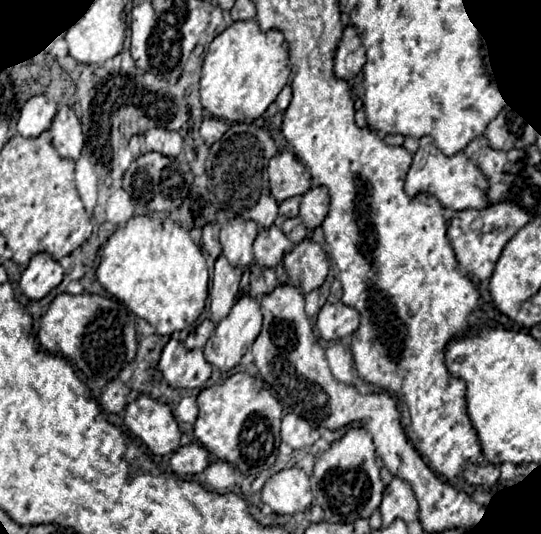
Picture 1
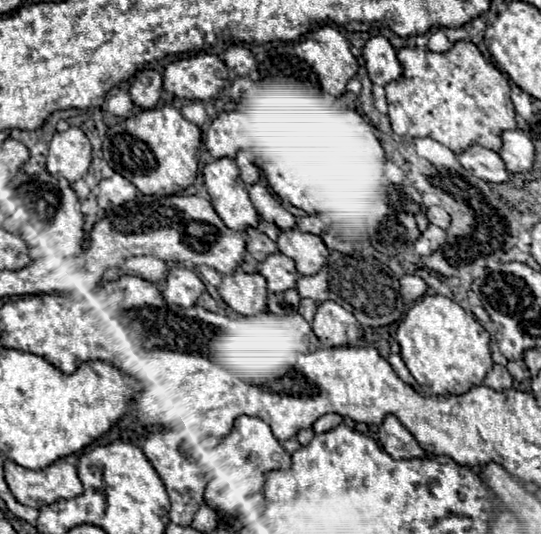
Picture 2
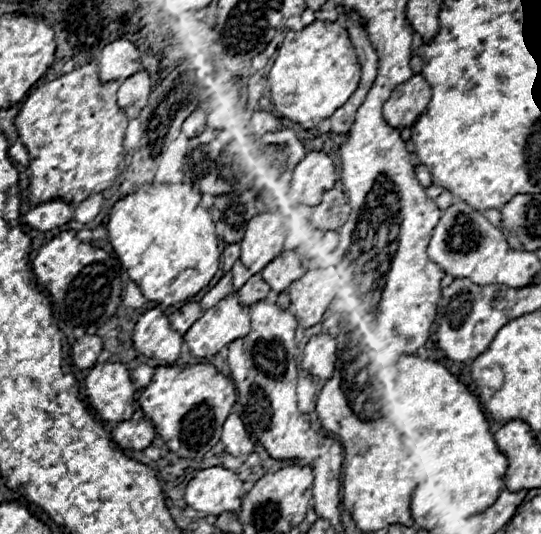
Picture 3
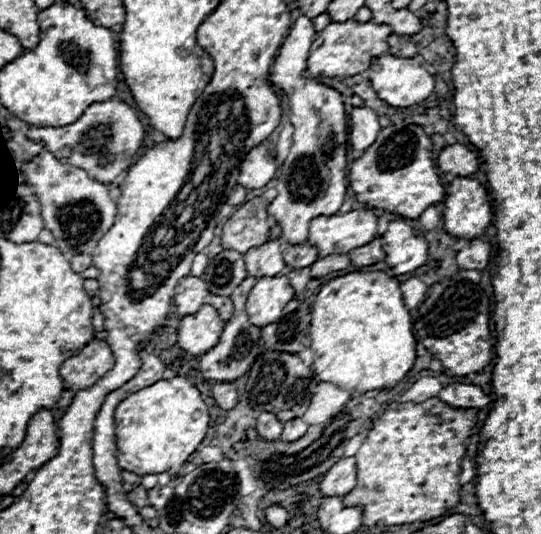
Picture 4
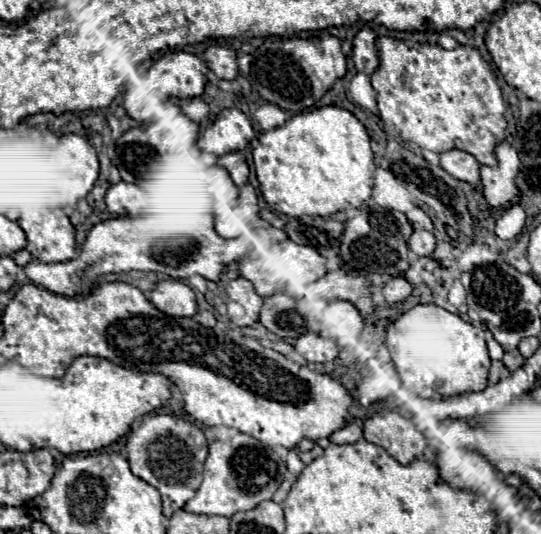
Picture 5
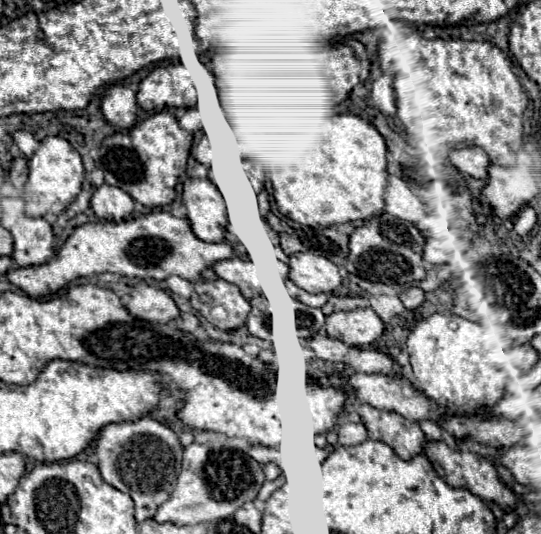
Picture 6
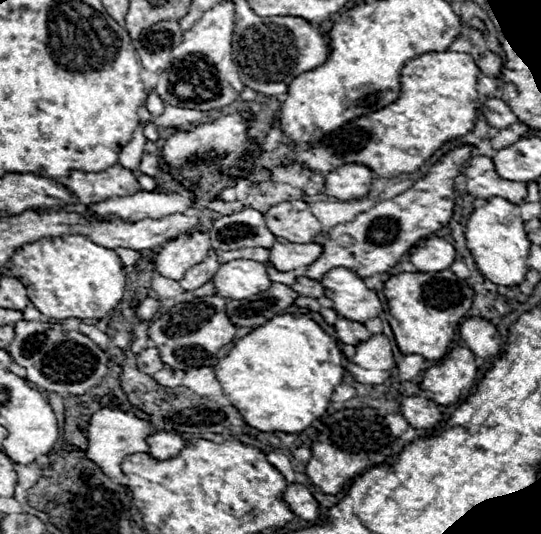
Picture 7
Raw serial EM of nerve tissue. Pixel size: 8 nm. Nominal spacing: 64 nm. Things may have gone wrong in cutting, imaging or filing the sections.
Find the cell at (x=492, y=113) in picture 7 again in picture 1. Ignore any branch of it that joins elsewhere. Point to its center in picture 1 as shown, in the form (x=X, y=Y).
(x=399, y=500)

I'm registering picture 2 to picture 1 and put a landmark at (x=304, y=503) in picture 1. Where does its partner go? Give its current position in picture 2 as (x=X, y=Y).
(x=51, y=161)

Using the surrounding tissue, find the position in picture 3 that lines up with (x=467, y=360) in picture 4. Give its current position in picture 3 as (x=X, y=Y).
(x=57, y=254)

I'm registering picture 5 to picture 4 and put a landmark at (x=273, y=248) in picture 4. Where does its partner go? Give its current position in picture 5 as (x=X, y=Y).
(x=257, y=270)

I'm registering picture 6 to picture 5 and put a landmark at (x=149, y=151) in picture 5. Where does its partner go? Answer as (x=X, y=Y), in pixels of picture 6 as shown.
(x=132, y=155)

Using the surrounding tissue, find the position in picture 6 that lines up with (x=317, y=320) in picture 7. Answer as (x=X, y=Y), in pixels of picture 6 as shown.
(x=271, y=201)

